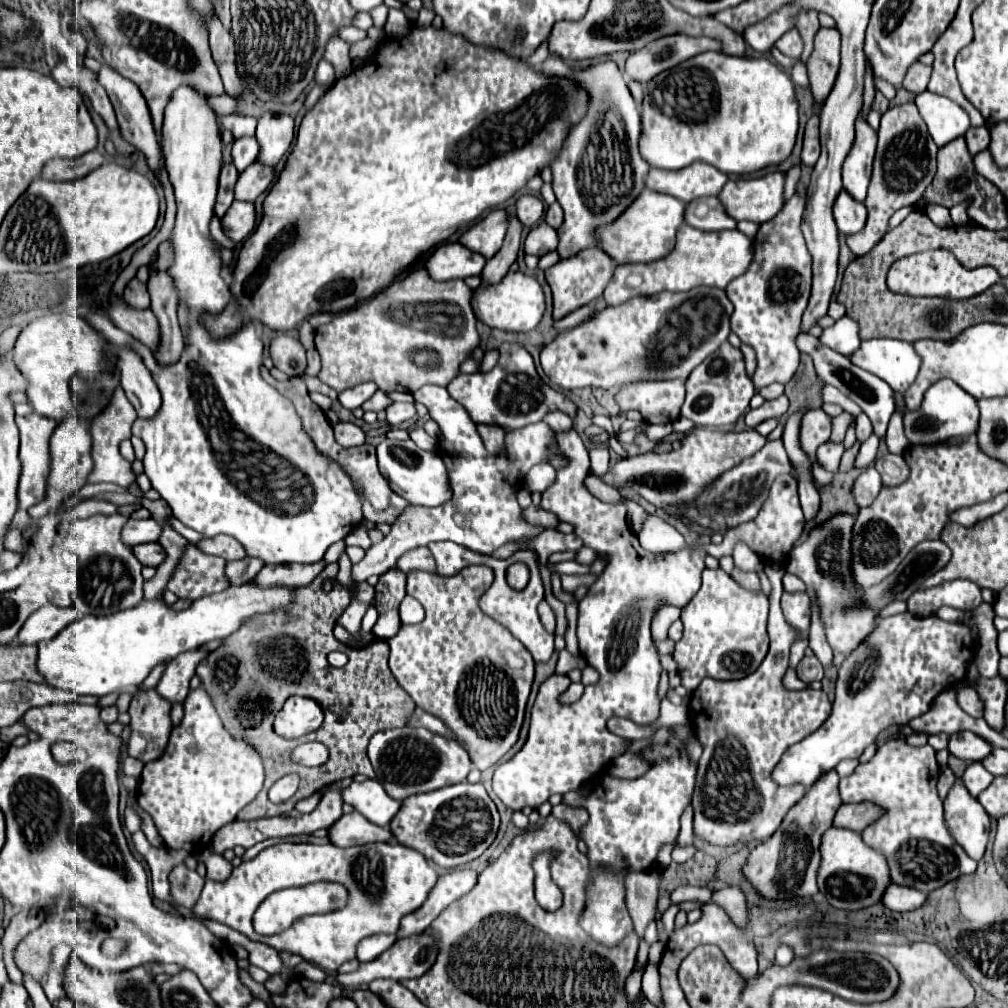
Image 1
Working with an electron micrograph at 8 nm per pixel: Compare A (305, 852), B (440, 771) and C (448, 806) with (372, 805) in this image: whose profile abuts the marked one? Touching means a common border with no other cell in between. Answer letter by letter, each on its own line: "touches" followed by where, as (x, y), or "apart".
A: apart
B: touches (386, 791)
C: touches (395, 814)

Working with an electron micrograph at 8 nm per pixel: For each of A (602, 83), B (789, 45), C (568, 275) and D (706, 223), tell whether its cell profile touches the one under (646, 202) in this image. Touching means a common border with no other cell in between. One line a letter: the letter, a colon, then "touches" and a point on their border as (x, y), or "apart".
A: touches (617, 218)
B: apart
C: touches (608, 254)
D: touches (685, 213)

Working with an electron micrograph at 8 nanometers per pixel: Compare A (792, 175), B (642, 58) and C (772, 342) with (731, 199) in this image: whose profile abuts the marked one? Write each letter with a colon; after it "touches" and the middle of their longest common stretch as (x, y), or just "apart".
A: touches (784, 187)
B: apart
C: touches (776, 215)

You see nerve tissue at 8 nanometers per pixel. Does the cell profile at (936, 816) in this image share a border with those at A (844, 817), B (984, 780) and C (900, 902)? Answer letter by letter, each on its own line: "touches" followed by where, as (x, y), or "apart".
A: touches (872, 802)
B: apart
C: touches (910, 886)

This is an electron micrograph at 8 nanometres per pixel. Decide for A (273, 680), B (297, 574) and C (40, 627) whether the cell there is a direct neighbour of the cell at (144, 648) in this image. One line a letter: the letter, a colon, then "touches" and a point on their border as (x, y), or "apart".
A: touches (262, 613)
B: touches (271, 587)
C: touches (56, 635)

